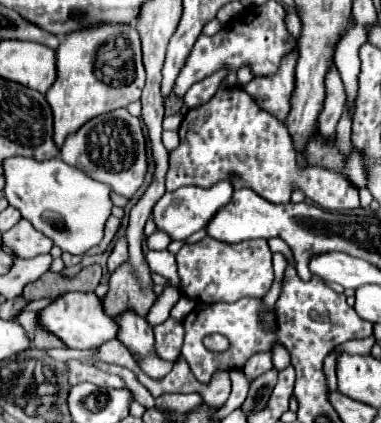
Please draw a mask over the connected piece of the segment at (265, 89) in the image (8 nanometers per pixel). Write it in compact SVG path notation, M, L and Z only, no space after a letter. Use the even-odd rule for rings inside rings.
M297 50L283 58L277 74L253 78L247 86L243 86L263 110L283 120L289 114L289 94L293 92L293 62L297 62Z

